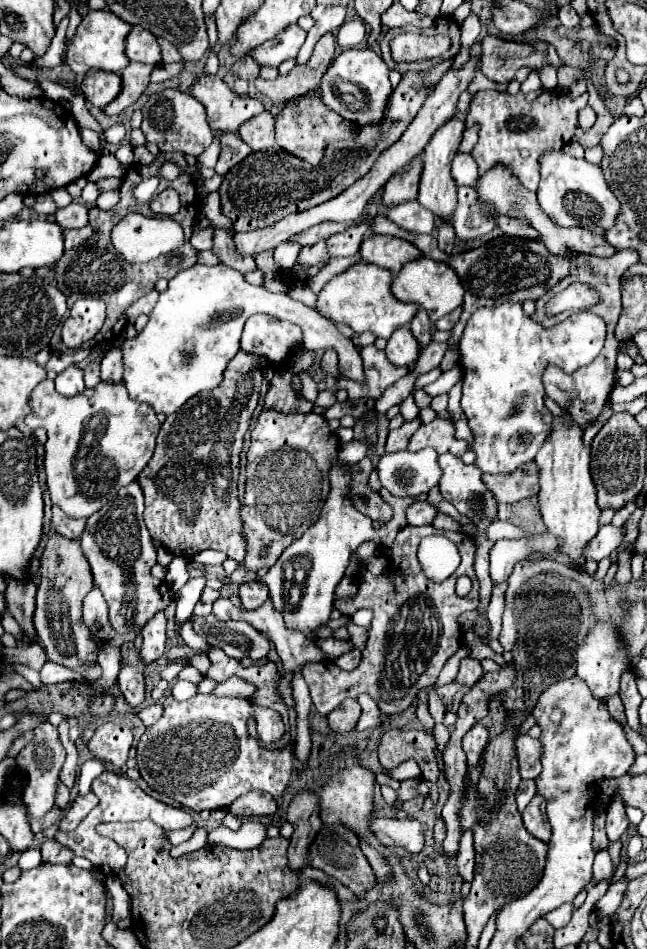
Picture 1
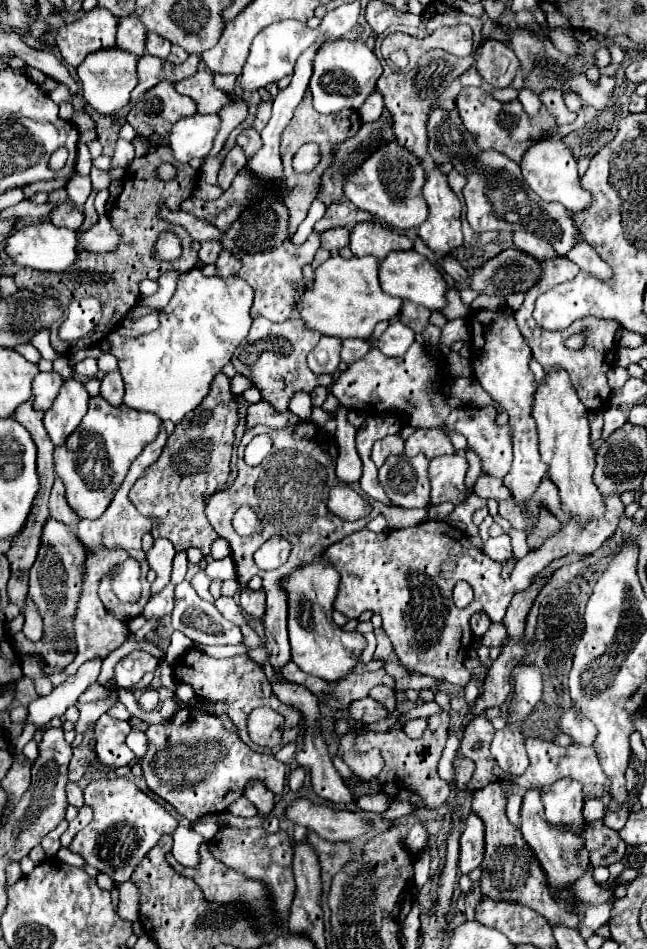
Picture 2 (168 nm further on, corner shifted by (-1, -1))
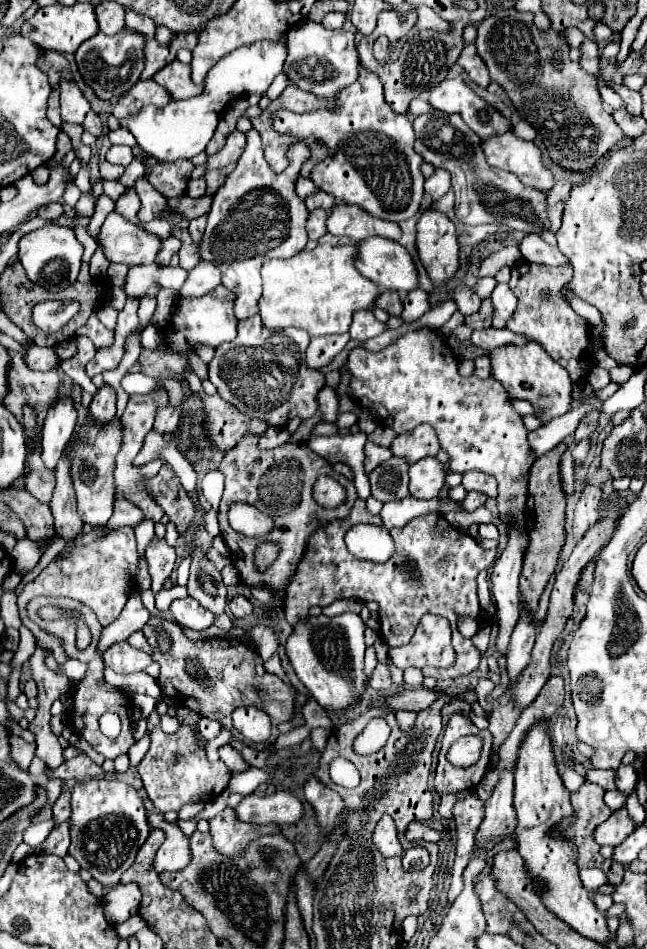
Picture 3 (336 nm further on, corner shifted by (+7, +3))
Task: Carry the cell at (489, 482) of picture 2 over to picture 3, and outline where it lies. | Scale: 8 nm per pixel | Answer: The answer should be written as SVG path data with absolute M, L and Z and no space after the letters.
M475 470L465 472L463 474L463 486L467 492L475 490L475 492L483 492L491 498L497 496L497 480L489 474L483 474L483 472L475 472Z

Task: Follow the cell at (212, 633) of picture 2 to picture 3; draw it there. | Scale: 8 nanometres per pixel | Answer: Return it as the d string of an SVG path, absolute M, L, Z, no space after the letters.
M191 596L175 600L169 610L177 624L185 628L193 628L193 630L209 628L215 618L211 612L205 612L205 608L201 608L201 604L197 604L197 600L193 600Z

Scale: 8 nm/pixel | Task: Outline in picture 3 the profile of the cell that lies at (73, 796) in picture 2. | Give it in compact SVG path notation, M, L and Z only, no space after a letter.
M63 792L63 794L57 798L57 802L53 804L53 820L55 820L55 826L59 826L61 822L69 820L69 816L71 816L69 798L71 798L71 792Z

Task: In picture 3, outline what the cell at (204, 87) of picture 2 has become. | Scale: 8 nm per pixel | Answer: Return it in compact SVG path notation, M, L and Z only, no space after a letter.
M173 60L165 68L161 68L153 76L153 80L159 82L173 96L173 100L187 100L189 96L197 96L203 90L203 86L197 86L191 82L189 66L179 60Z

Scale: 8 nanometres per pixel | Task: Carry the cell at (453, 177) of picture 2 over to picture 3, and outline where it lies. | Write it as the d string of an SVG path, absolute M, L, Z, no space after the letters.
M435 170L435 174L425 180L425 194L431 200L441 198L445 192L449 192L449 188L451 188L451 176L445 170Z

